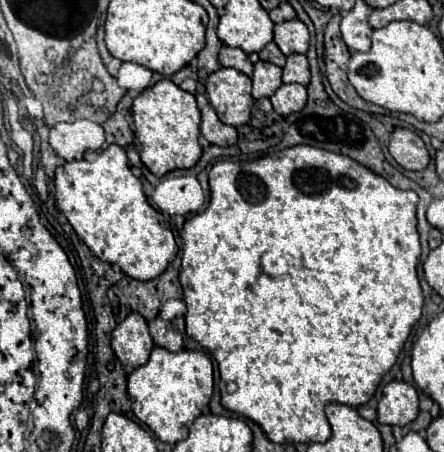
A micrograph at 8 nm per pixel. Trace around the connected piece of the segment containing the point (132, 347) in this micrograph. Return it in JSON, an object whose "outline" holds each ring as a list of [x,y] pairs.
{"outline":[[[131,312],[111,336],[111,348],[127,368],[143,366],[153,350],[153,340],[147,330],[147,322],[139,312]]]}

